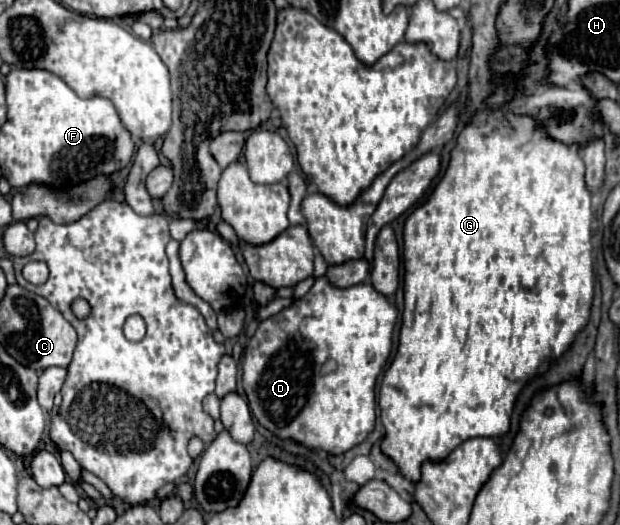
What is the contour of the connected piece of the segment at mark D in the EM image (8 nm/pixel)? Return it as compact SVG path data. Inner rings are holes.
M327 277L315 279L313 287L303 299L295 301L279 315L261 321L249 345L245 347L243 389L253 417L275 437L295 439L303 443L307 449L327 451L329 455L341 455L355 447L357 443L361 443L373 431L375 425L375 381L389 359L395 321L397 321L395 305L389 303L385 295L377 293L369 283L337 289L329 285ZM291 341L295 345L301 343L301 347L305 349L301 353L303 357L291 357L291 353L287 353L291 349L289 347ZM317 347L325 347L325 353L319 355ZM329 359L337 363L337 369L333 373L319 375L321 365ZM321 387L327 387L327 391L331 393L323 397L321 403L317 403L317 393L321 391Z

